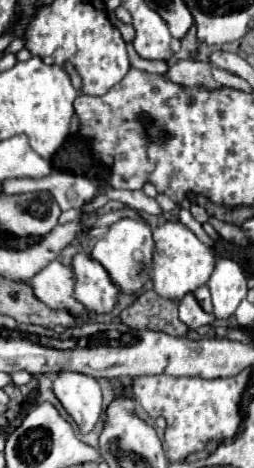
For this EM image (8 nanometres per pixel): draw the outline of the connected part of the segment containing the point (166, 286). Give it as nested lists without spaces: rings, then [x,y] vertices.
[[[165,223],[153,231],[155,251],[153,251],[153,285],[157,295],[179,301],[187,293],[195,293],[201,285],[205,285],[215,269],[215,257],[207,245],[203,245],[193,231],[189,231],[183,223]]]

